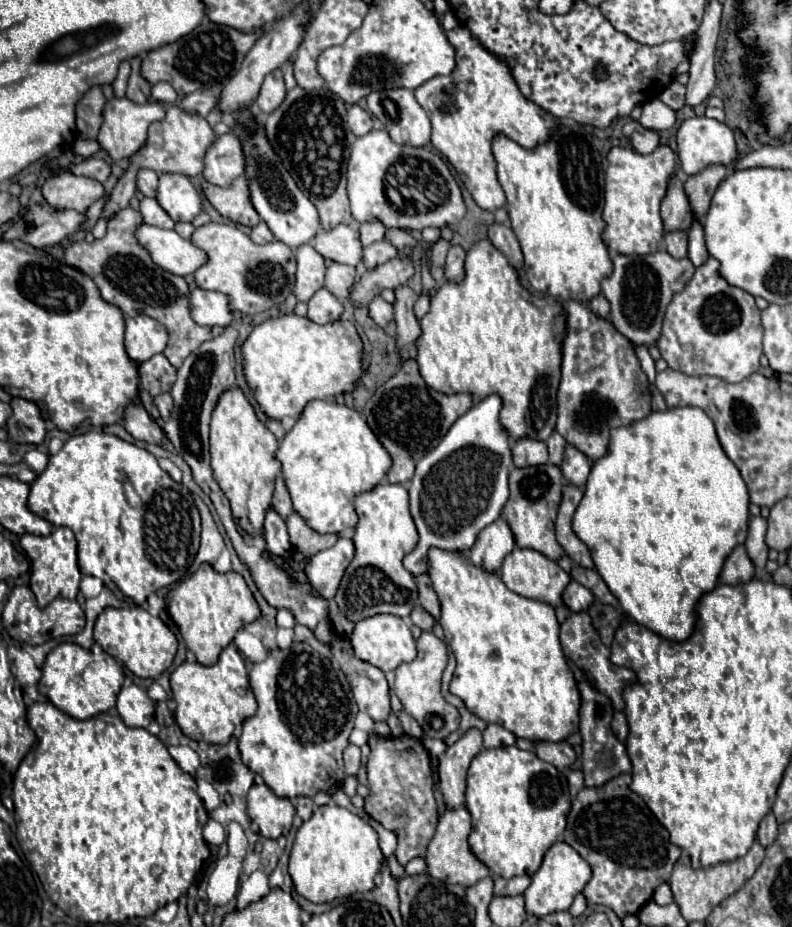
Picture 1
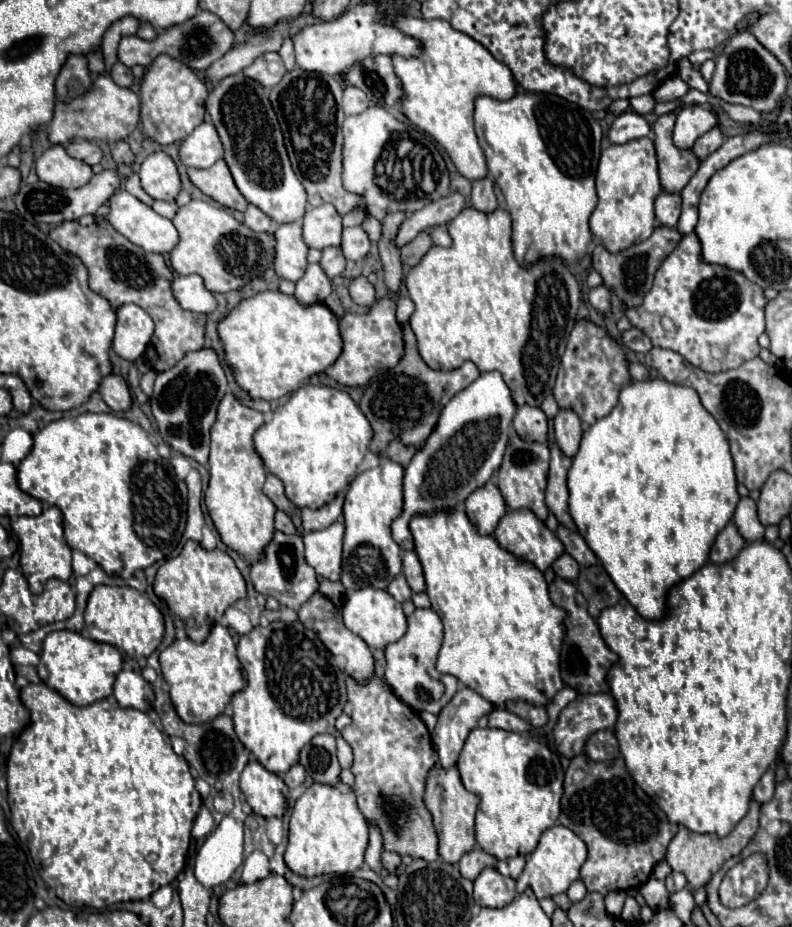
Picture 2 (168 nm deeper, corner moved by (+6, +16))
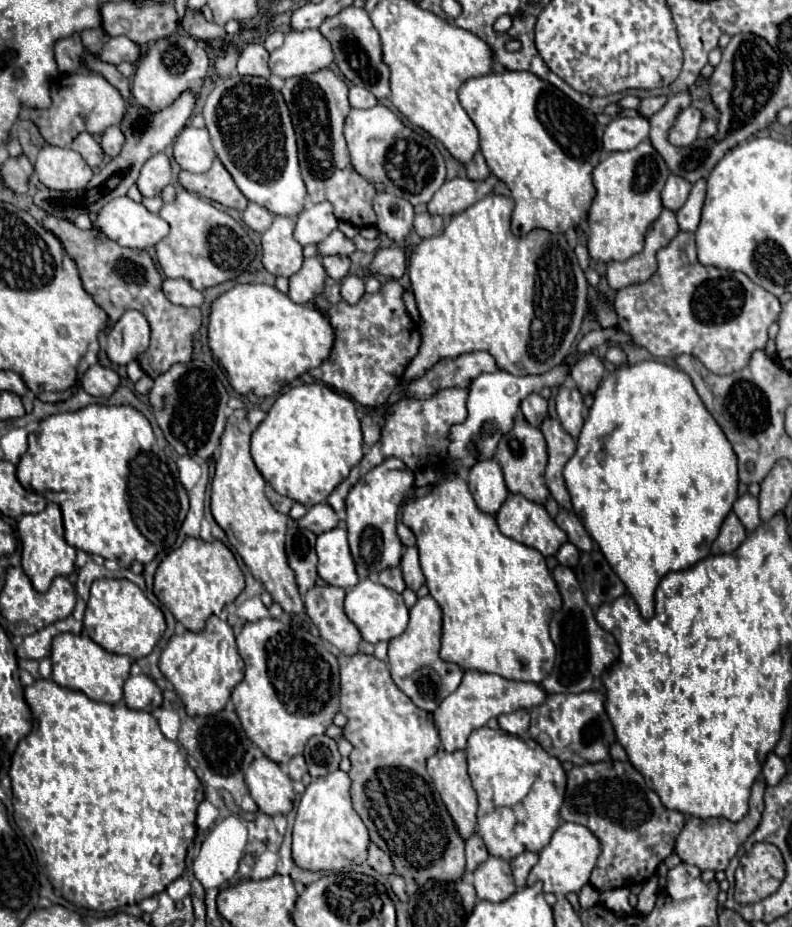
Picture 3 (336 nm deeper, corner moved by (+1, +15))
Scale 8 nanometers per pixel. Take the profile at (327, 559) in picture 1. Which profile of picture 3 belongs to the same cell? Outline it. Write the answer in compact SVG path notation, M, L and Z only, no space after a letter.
M335 527L317 537L317 573L329 585L335 587L353 587L359 581L359 575L353 565L353 557L347 545L347 531Z

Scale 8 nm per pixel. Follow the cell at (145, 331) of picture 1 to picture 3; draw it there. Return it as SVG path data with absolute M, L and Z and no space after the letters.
M125 311L107 333L107 357L117 365L135 361L149 347L149 323L139 311Z

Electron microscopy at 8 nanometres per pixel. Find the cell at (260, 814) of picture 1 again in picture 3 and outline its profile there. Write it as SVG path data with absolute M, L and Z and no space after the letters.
M267 757L255 759L245 773L245 783L251 797L259 805L259 811L267 815L287 815L291 811L295 799L293 783L275 761Z

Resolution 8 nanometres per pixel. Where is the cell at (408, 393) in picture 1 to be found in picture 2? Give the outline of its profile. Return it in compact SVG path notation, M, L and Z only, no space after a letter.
M402 324L402 336L404 336L404 356L398 362L396 368L388 368L384 372L378 372L370 384L364 388L360 410L368 418L374 430L374 438L370 442L370 450L374 454L384 452L392 440L400 440L408 446L422 446L424 440L430 436L432 428L438 422L440 410L452 398L456 392L462 392L476 376L480 376L478 368L472 362L464 362L456 370L440 372L432 370L424 364L424 360L418 354L414 332L408 324Z

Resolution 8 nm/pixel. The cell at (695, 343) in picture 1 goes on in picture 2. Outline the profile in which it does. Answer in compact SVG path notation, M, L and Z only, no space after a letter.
M692 232L682 236L678 248L662 262L642 306L626 310L626 316L632 326L650 336L654 346L682 354L704 372L722 372L758 356L758 336L764 332L764 306L762 288L744 274L702 260L700 240Z

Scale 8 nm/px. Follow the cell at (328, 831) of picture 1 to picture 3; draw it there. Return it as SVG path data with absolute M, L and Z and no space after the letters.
M337 769L325 777L313 779L301 795L293 825L293 861L301 869L343 871L351 865L361 865L367 859L369 833L353 811L349 787L349 775Z

